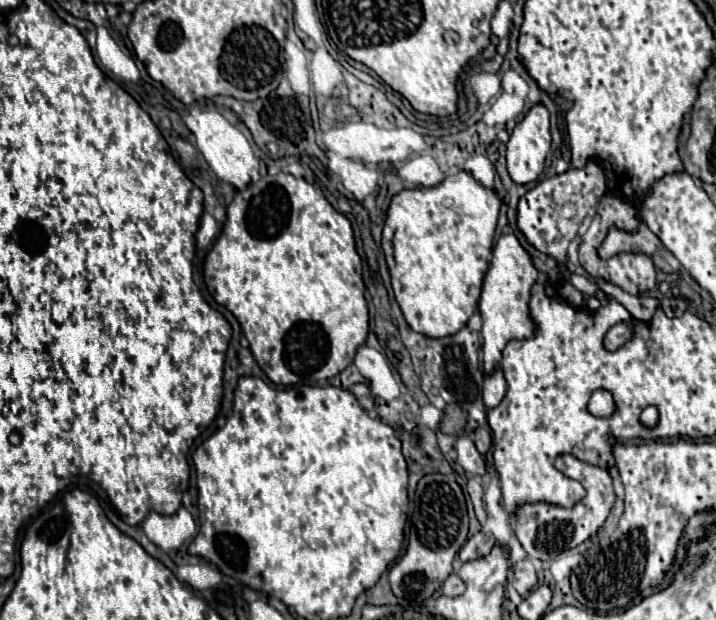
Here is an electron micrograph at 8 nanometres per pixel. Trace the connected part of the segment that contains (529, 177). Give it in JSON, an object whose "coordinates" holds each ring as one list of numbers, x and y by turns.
{"coordinates":[[535,104,515,126,507,142,507,170,513,182,535,182,543,172,549,148,549,110,543,104]]}

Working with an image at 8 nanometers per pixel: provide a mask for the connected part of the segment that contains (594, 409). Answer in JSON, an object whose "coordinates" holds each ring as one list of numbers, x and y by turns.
{"coordinates":[[595,390,589,400,589,412,593,416,611,416,615,410,613,398,607,390]]}

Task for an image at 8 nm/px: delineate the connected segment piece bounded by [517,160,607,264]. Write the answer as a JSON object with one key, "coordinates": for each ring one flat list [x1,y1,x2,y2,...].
{"coordinates":[[591,160,585,168,569,168,565,174,545,178,535,188,531,188,521,200,519,200,519,216,517,224,525,238,539,250,549,256,553,256,559,264,565,264,567,260,567,246,577,236,577,230,581,226,583,216,587,214,589,200,601,200,607,192,607,180,601,166]]}

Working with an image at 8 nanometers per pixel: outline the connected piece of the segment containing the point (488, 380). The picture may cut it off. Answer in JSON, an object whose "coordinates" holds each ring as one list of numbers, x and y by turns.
{"coordinates":[[497,366,491,374,485,376,485,384,483,384,483,400,485,400,485,406,487,408,497,406,503,400,505,394,507,394,507,382,505,382,505,376,503,376,501,366]]}

